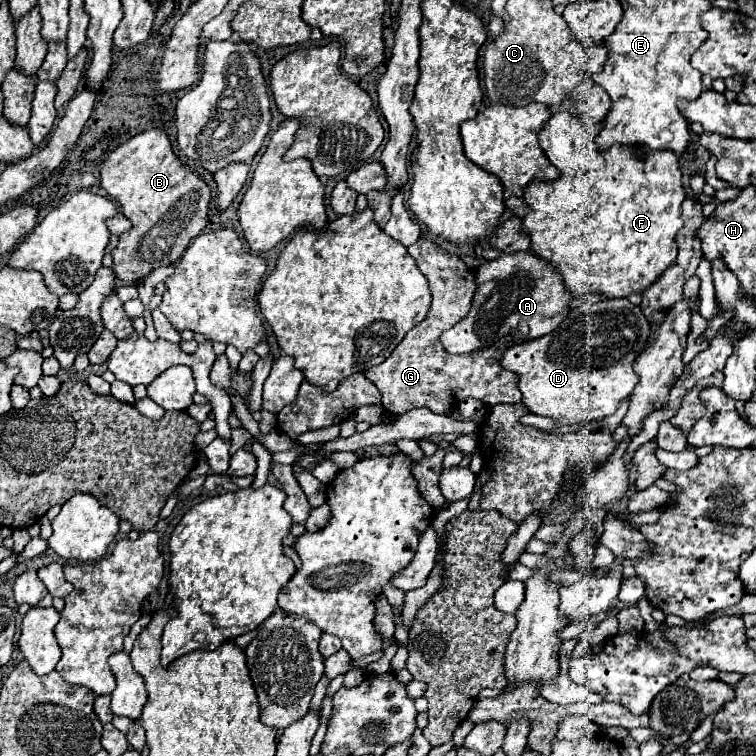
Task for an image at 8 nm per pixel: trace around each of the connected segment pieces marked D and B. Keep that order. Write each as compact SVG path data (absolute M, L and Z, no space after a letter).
M609 299L593 305L583 303L575 307L553 333L511 345L503 353L501 365L503 369L519 375L523 403L531 413L545 415L561 423L593 423L613 415L619 401L635 389L639 377L635 377L631 363L643 351L649 333L651 323L643 315L641 307L629 299Z
M163 129L143 131L119 145L101 167L101 187L133 223L133 229L119 237L119 245L113 251L113 271L127 285L141 281L157 267L179 261L209 221L213 191L197 171L181 163Z

